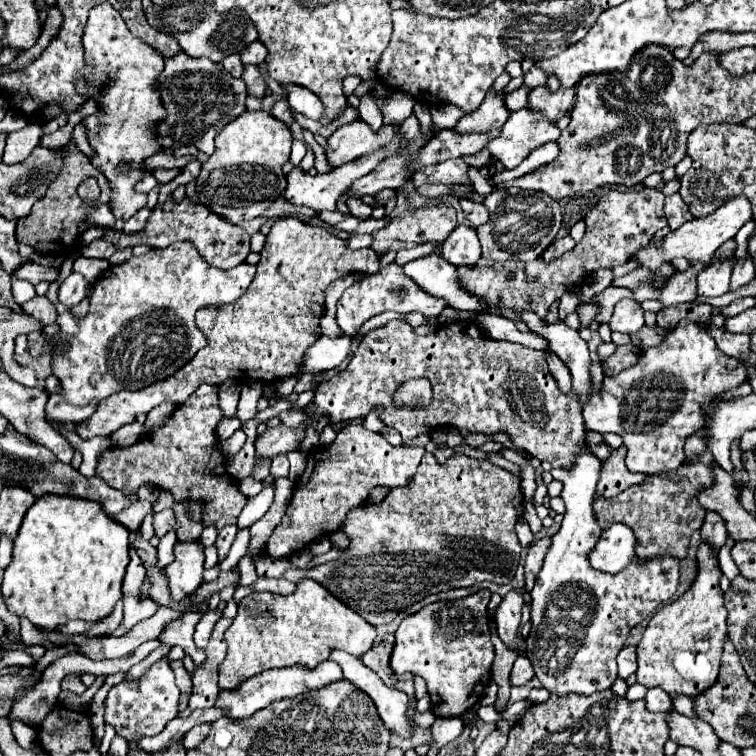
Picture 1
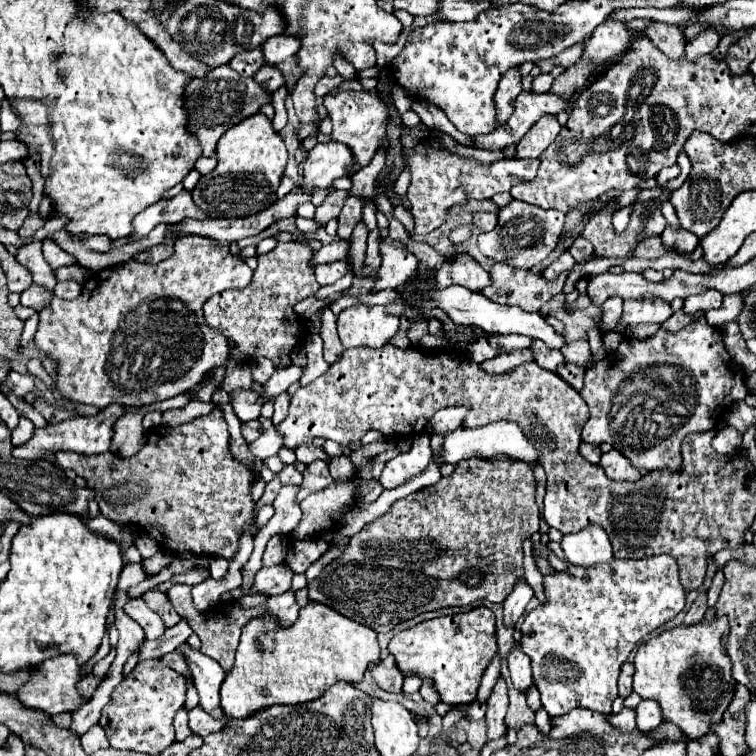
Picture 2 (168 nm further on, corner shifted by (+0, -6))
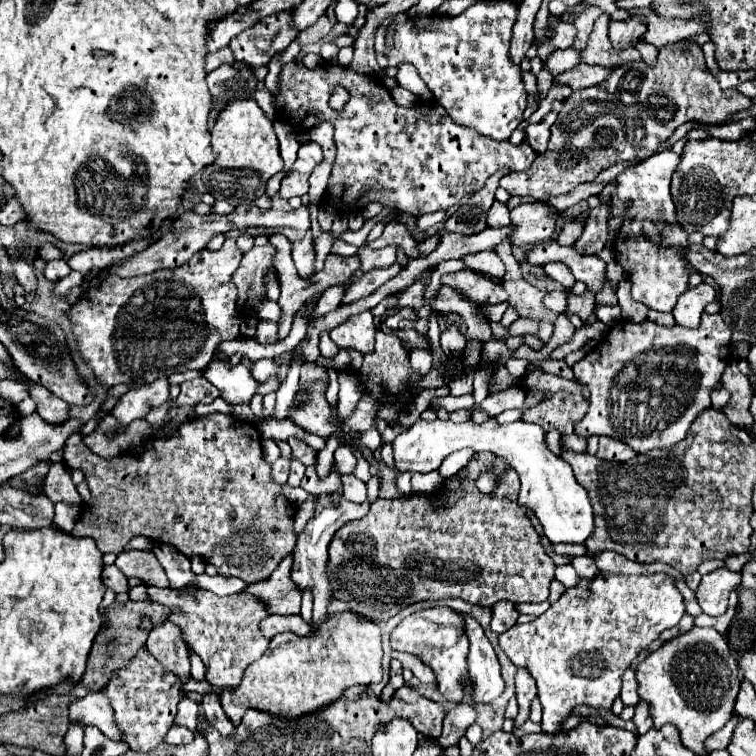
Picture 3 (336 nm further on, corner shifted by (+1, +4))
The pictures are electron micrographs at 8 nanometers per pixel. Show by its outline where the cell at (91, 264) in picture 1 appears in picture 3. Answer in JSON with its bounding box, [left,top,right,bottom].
[40,243,64,261]

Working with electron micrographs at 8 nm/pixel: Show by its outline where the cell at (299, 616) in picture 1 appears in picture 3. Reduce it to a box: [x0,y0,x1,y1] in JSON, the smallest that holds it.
[220,611,382,725]

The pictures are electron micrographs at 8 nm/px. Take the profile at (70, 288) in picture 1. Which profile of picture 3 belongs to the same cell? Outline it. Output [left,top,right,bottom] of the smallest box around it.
[44,259,70,281]

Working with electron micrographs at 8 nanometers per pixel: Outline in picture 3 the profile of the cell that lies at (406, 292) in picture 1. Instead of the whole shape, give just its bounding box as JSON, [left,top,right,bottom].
[330,311,376,353]

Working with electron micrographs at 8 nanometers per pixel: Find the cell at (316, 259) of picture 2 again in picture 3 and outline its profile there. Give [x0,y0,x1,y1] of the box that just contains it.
[292,235,316,277]

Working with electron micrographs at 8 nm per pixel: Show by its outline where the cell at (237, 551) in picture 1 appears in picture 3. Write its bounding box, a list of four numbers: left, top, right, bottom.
[190,652,205,680]

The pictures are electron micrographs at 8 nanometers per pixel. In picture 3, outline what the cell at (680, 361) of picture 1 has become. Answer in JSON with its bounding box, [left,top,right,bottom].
[572,313,732,453]

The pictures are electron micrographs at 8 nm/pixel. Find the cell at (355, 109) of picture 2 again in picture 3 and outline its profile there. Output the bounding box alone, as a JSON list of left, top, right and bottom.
[276,63,538,217]

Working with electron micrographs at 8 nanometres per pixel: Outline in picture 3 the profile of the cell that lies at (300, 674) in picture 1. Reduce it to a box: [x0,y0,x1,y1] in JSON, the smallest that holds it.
[176,697,200,731]

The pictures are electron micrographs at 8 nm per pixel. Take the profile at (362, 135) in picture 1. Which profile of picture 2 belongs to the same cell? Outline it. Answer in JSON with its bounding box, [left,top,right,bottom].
[301,143,351,193]

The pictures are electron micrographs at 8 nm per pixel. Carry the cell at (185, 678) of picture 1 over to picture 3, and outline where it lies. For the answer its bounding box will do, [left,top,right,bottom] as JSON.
[164,725,194,745]

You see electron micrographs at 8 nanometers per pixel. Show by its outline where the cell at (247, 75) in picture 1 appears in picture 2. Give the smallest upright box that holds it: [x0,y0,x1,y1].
[253,65,285,93]

